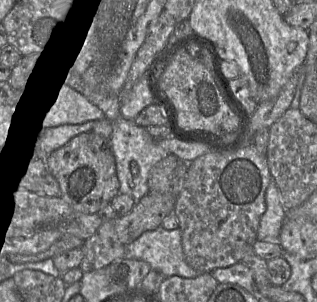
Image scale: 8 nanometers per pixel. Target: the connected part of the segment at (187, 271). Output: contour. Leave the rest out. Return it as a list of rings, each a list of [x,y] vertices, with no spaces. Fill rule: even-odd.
[[[159,226],[155,230],[144,232],[125,246],[124,258],[145,261],[165,278],[196,278],[200,275],[185,261],[179,228],[166,230]]]

